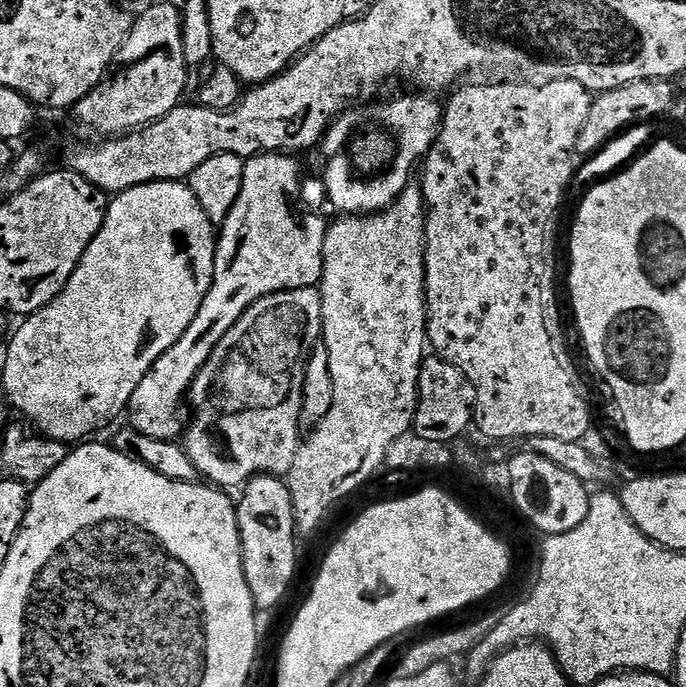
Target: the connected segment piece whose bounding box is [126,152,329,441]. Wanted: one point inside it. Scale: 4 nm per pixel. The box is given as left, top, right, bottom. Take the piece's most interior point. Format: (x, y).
(266, 245)

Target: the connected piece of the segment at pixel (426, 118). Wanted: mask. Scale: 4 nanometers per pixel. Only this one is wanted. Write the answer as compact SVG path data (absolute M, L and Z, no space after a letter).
M404 96L401 100L392 100L389 104L376 104L380 102L364 102L359 106L349 107L347 110L340 113L333 120L332 125L328 128L328 132L324 135L322 141L322 149L324 148L324 156L328 161L324 164L324 188L328 191L328 200L332 203L332 208L336 214L347 214L349 216L362 216L373 212L382 212L385 208L389 208L393 202L400 196L403 196L404 191L413 183L412 171L421 167L422 161L427 157L429 150L432 148L432 143L436 141L436 133L440 131L440 122L442 119L442 108L438 103L435 104L435 99L424 98L428 100L415 100L412 96Z

